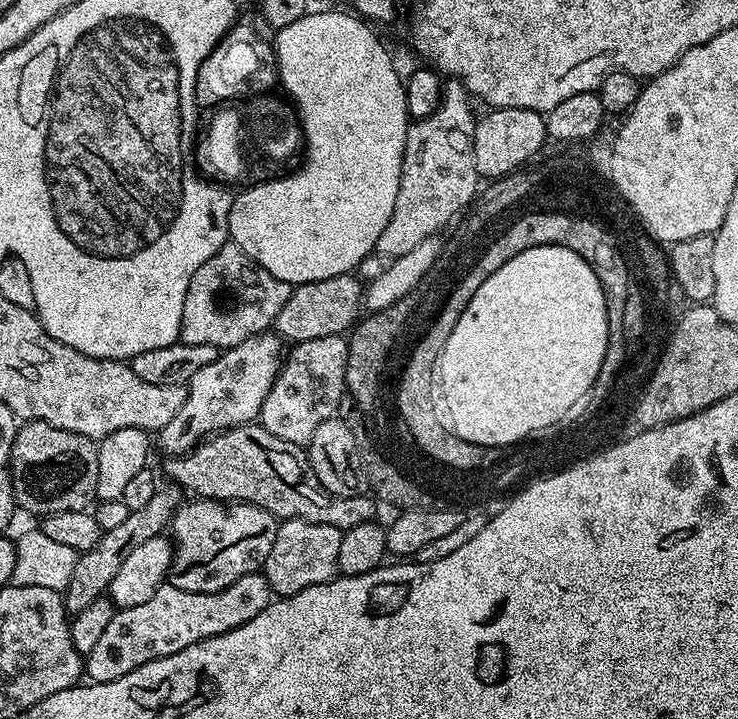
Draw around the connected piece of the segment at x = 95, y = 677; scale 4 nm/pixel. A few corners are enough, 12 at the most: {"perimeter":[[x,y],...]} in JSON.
{"perimeter":[[263,571],[217,592],[161,584],[86,653],[93,684],[226,634],[270,606]]}

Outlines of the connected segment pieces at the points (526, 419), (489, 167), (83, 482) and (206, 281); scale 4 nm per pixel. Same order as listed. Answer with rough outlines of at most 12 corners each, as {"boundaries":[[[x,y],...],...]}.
{"boundaries":[[[526,250],[470,298],[438,363],[455,428],[515,438],[587,387],[594,270]],[[534,110],[485,111],[474,166],[485,181],[523,169],[548,140]],[[29,420],[10,471],[21,513],[96,500],[98,444]],[[223,244],[190,278],[179,343],[238,346],[293,285]]]}

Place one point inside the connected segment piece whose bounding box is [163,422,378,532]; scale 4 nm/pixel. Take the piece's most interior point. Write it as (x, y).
(246, 465)

